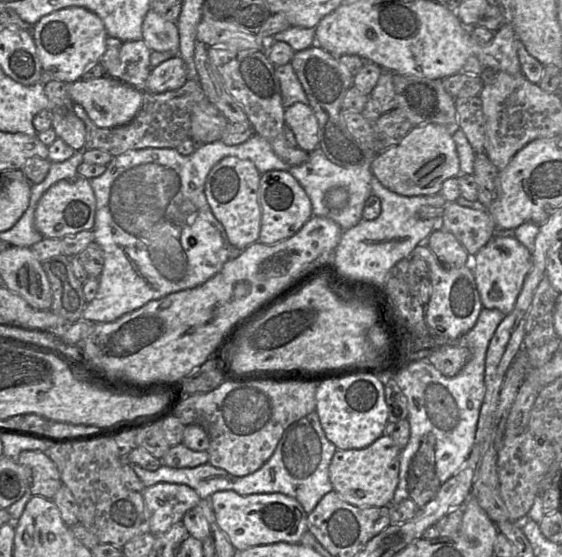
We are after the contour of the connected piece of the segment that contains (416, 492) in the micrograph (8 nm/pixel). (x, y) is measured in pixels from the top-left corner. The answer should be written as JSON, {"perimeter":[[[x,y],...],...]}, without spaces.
{"perimeter":[[[434,459],[429,462],[414,463],[409,460],[407,472],[407,491],[418,508],[431,501],[440,488],[440,481],[435,473]]]}

